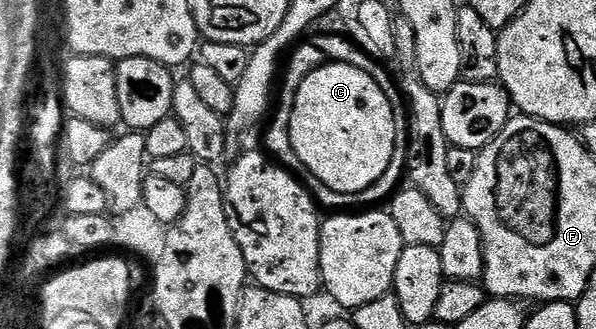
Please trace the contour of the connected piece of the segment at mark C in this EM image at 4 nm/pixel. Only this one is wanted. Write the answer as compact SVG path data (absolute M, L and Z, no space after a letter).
M325 63L301 87L295 96L291 108L291 121L287 130L293 143L293 151L297 151L297 159L325 187L338 193L360 193L372 189L389 167L395 150L397 127L393 123L393 111L396 106L387 98L380 82L352 65Z

